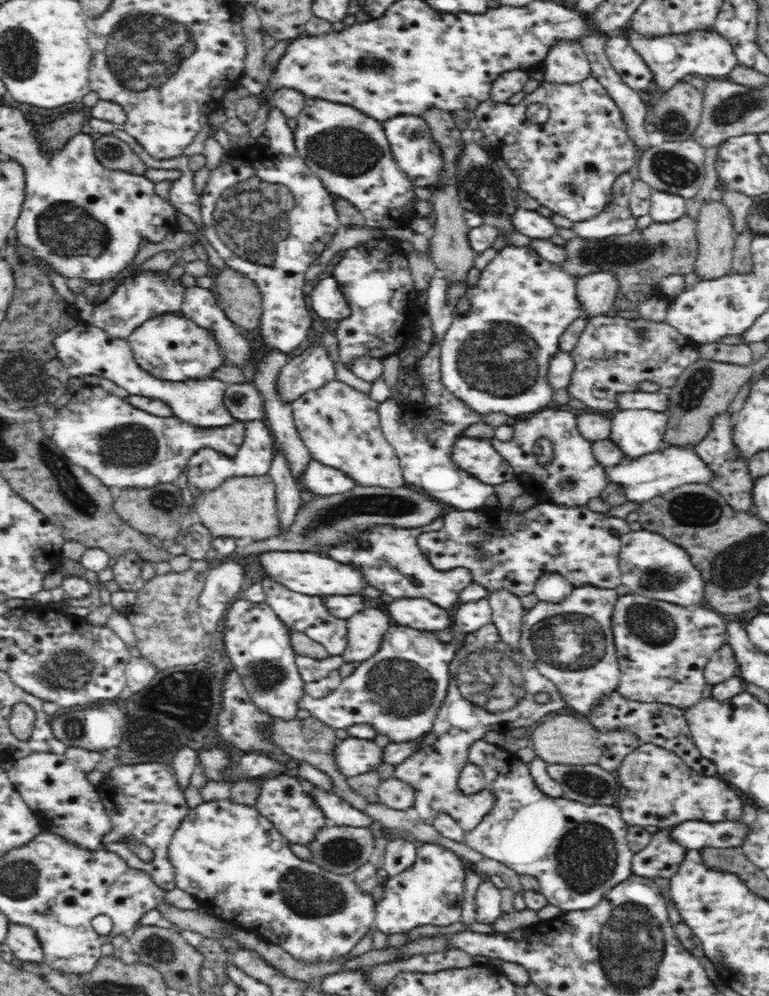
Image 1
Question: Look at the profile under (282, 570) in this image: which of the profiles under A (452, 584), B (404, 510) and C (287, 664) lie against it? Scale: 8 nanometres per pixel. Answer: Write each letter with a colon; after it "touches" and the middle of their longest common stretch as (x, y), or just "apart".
A: touches (348, 566)
B: touches (293, 551)
C: apart

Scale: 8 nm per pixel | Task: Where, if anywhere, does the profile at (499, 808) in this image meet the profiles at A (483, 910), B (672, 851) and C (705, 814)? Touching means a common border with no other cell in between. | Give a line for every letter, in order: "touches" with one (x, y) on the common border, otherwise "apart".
A: apart
B: touches (630, 864)
C: touches (622, 815)

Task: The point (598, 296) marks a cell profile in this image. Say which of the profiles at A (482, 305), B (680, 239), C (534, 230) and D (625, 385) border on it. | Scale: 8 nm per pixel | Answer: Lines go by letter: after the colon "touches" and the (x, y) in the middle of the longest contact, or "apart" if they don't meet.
A: touches (579, 299)
B: touches (604, 269)
C: apart
D: touches (597, 314)

